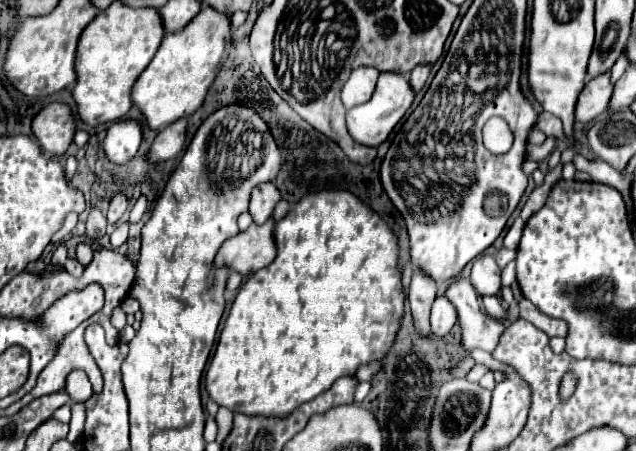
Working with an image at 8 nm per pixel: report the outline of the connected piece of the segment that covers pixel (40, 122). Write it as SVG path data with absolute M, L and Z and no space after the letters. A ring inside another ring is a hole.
M50 103L34 117L32 133L44 151L62 155L74 139L76 117L66 103Z

